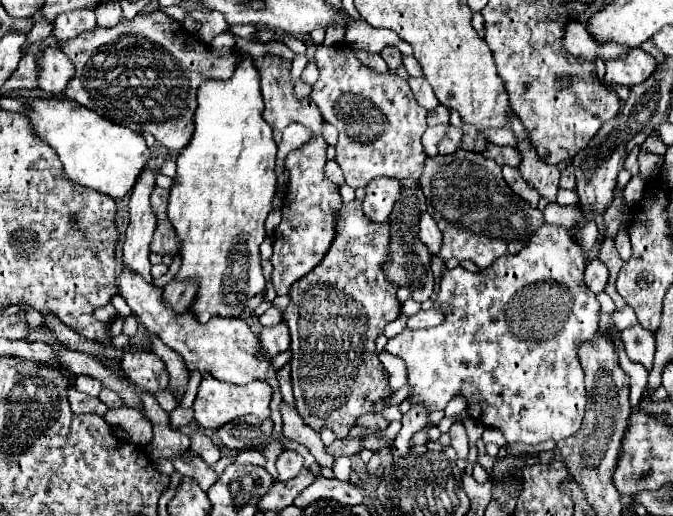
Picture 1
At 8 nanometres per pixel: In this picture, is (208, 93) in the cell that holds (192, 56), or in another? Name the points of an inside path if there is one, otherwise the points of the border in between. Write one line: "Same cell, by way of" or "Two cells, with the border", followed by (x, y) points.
Two cells, with the border (189, 144), (195, 133), (194, 115), (198, 106), (197, 94), (200, 83), (207, 80), (227, 81), (231, 79), (243, 55)

